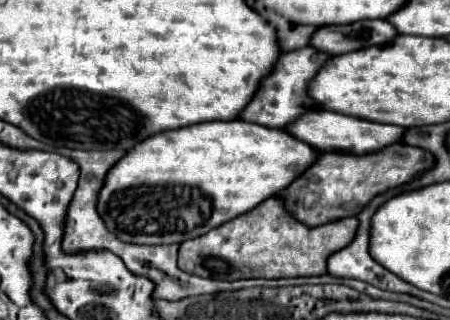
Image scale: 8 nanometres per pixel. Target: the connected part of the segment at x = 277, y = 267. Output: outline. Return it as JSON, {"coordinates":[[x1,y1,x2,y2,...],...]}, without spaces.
{"coordinates":[[280,197,266,199,262,205,250,213,238,215,236,219,200,235,196,239,184,241,178,253,178,267,186,273,210,279,250,279,250,277,312,277,328,273,328,257,344,247,348,247,356,235,358,219,348,217,320,227,308,227,296,221,290,213,284,213]]}

